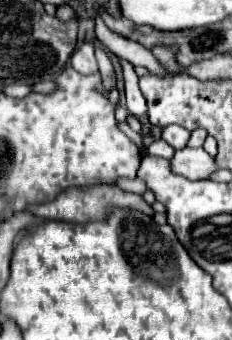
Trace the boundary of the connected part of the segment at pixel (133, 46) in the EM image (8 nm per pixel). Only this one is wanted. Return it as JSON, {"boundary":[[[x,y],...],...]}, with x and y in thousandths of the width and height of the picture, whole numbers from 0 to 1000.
{"boundary":[[[414,50],[405,68],[414,68],[414,109],[422,109],[422,121],[431,121],[448,138],[466,138],[466,150],[483,150],[491,162],[509,162],[517,174],[569,179],[578,191],[629,197],[647,215],[698,215],[698,221],[716,221],[716,209],[707,209],[698,191],[664,174],[664,162],[647,156],[647,144],[612,138],[612,132],[586,126],[586,121],[560,121],[560,115],[526,109],[517,97],[474,91],[431,50]]]}

